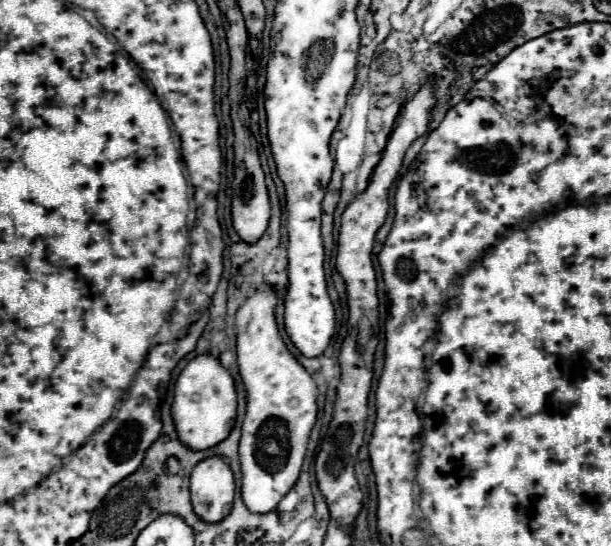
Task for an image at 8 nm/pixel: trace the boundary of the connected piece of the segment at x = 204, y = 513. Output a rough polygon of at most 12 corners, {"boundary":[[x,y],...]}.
{"boundary":[[222,456],[190,476],[194,512],[220,522],[232,510],[234,472]]}

